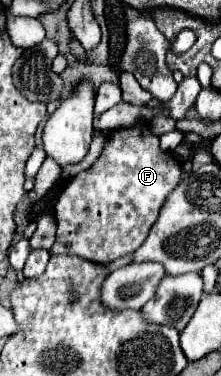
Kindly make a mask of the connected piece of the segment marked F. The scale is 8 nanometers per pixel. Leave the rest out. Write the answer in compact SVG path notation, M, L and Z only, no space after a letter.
M136 124L132 128L112 130L102 156L88 170L80 172L66 184L54 206L58 232L50 254L72 254L90 262L110 264L116 258L132 254L146 240L152 224L160 216L162 204L166 202L168 194L180 184L182 174L178 160L172 154L162 152L158 138L146 128L146 124Z

